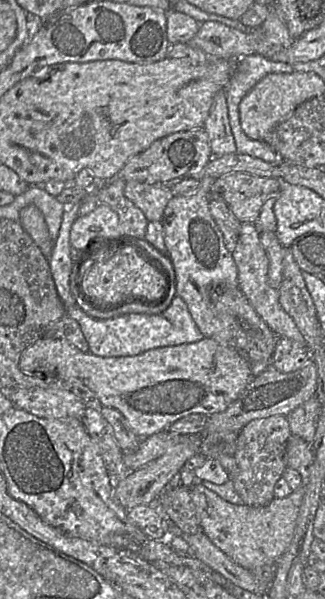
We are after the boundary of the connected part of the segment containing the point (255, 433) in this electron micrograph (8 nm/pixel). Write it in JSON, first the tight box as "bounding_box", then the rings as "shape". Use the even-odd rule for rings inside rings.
{"bounding_box":[229,415,290,508],"shape":[[[281,415],[252,420],[239,432],[234,474],[230,474],[229,480],[244,505],[257,508],[274,499],[274,486],[287,468],[284,455],[290,435],[287,417]]]}

